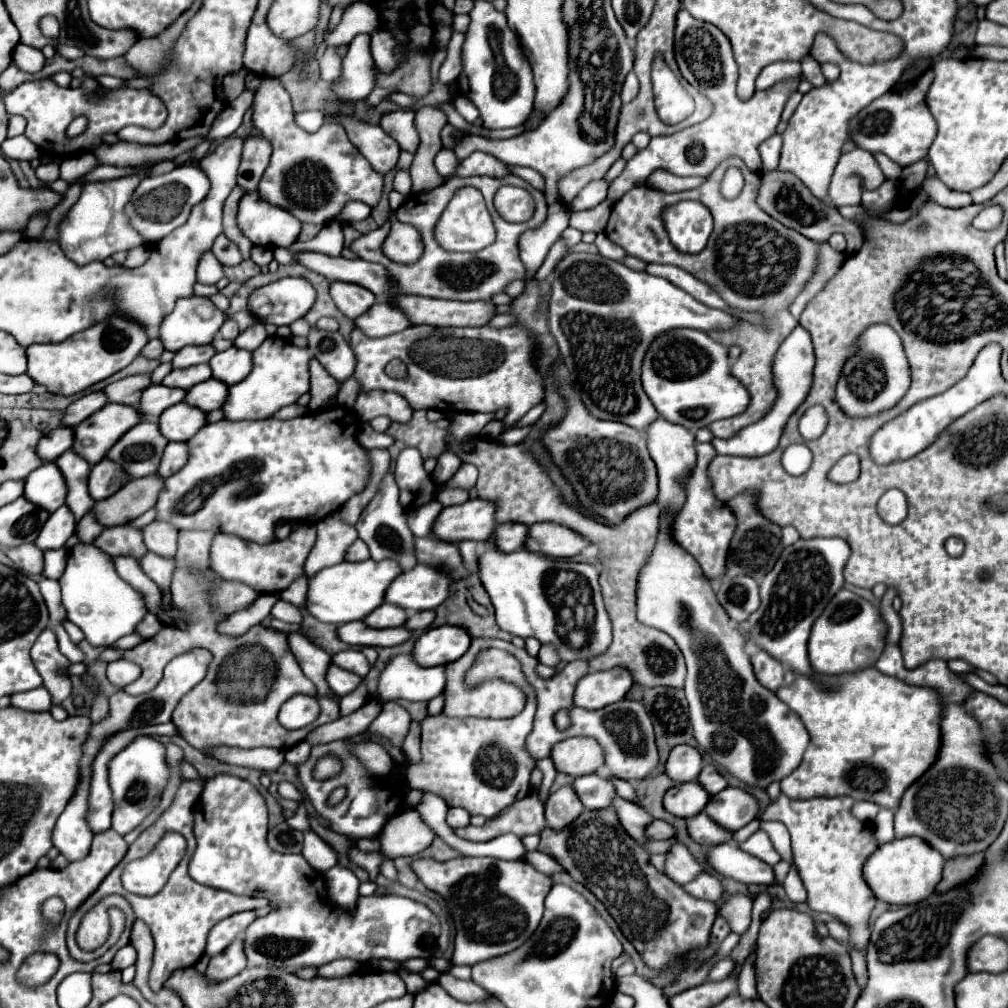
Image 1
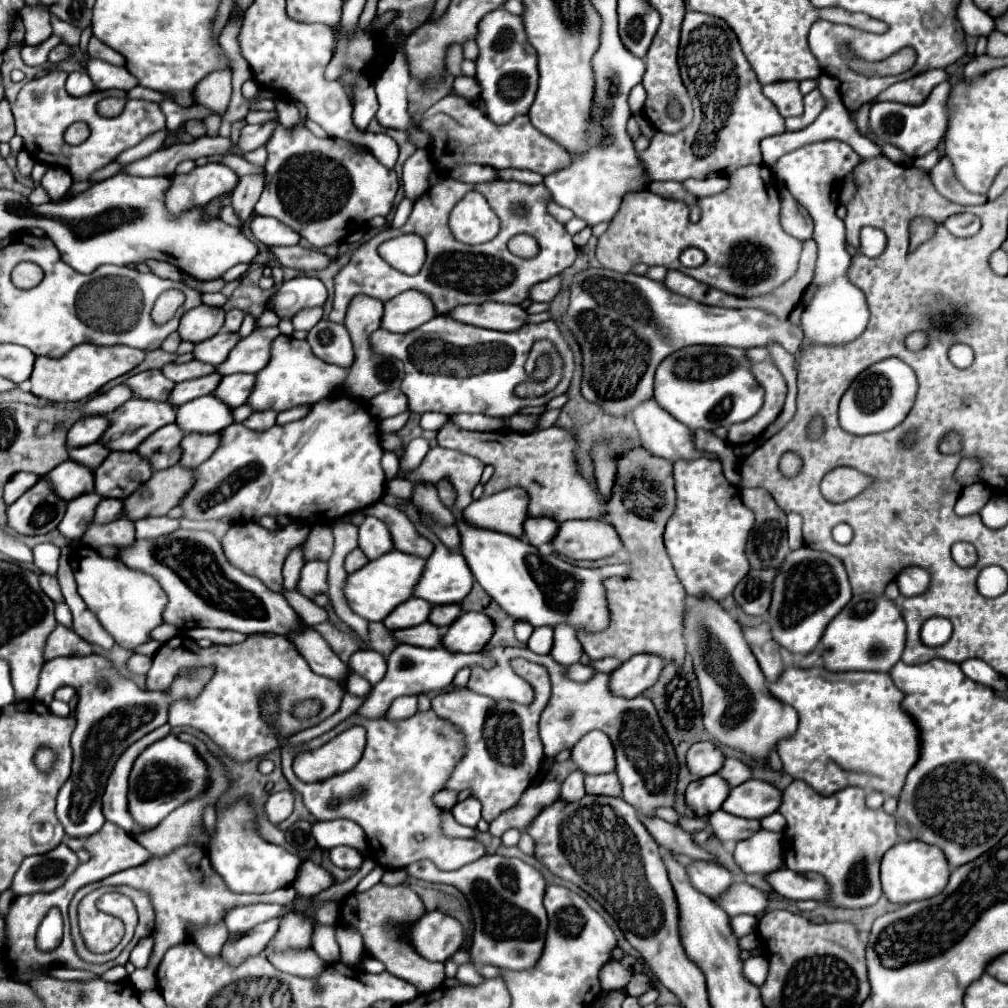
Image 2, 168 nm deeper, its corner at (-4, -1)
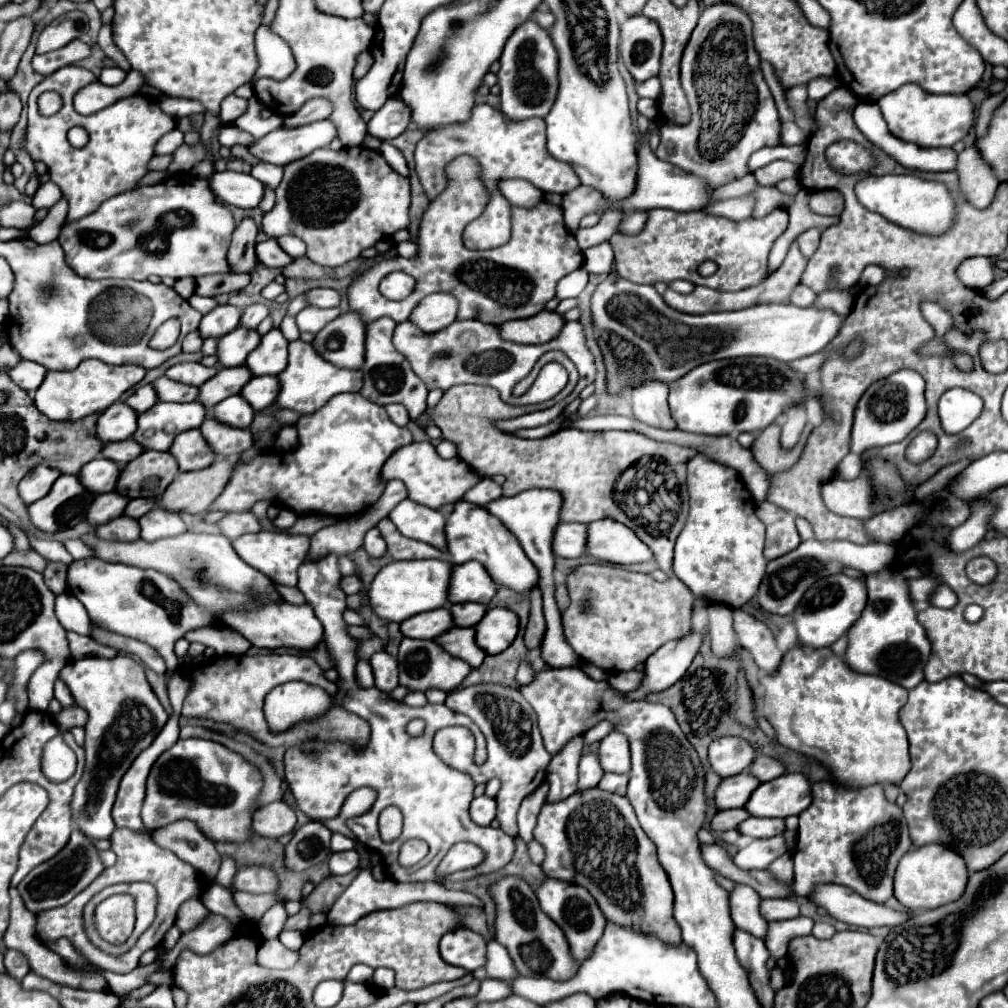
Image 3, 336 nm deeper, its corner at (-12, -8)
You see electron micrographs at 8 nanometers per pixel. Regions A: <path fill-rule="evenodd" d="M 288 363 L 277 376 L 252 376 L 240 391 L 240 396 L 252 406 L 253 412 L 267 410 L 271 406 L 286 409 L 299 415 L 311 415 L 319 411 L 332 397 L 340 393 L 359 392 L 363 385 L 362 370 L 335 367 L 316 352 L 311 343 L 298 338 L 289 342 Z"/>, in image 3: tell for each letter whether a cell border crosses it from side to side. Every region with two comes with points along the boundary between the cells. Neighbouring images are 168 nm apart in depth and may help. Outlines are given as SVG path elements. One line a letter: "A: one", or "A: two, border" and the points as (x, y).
A: two, border (277, 376), (279, 389), (273, 400), (274, 404)

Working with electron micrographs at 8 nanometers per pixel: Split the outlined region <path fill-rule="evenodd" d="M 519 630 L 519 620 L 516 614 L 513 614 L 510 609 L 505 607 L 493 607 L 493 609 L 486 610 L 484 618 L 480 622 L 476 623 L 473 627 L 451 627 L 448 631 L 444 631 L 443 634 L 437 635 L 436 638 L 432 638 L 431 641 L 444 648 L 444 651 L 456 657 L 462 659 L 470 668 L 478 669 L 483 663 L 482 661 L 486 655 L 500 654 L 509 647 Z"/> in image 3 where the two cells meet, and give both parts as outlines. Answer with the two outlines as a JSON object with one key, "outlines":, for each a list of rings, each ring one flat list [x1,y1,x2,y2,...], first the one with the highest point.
{"outlines":[[[505,607,486,610,484,618,474,625,475,641,487,655,500,654,509,647,519,630,516,614]],[[451,627,448,631,444,631,443,634,437,635,436,638,432,638,431,641,444,648,444,651,456,657,462,659,470,668,478,669,483,663,482,661,486,657,487,653,484,653,475,641,475,633,473,627]]]}

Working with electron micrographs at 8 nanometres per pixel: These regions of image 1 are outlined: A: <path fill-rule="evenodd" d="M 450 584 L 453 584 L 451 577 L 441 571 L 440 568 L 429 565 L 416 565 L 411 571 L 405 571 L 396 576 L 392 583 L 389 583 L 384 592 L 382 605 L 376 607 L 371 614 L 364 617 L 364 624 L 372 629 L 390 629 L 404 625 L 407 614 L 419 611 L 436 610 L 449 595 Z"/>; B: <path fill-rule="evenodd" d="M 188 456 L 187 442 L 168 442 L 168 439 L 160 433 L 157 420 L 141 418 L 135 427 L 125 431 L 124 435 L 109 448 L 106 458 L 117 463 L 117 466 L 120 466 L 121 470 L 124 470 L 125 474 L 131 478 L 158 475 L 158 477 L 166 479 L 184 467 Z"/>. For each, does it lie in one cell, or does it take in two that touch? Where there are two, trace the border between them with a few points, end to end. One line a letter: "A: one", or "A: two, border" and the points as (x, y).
A: two, border (383, 602), (400, 606), (407, 613)
B: two, border (169, 442), (162, 451), (155, 474)

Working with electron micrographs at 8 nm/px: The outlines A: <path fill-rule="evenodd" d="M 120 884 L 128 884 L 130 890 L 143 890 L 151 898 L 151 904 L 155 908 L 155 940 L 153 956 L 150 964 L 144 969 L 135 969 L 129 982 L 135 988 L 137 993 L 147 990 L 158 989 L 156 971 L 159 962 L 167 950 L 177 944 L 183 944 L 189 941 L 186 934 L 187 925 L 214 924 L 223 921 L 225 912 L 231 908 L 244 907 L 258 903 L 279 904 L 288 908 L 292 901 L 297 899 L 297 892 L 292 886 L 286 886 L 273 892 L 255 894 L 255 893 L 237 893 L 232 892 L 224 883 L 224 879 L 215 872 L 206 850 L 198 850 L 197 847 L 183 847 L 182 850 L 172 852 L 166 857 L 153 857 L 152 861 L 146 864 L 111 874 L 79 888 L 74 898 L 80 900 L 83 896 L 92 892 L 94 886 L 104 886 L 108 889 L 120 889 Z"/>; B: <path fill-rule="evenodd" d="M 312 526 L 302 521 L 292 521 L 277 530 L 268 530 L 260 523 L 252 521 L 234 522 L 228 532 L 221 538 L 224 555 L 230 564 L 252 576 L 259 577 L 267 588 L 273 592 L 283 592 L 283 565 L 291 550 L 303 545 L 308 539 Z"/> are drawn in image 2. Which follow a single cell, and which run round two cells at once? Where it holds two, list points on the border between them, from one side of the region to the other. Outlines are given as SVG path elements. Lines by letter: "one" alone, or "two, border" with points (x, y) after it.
A: one
B: one

